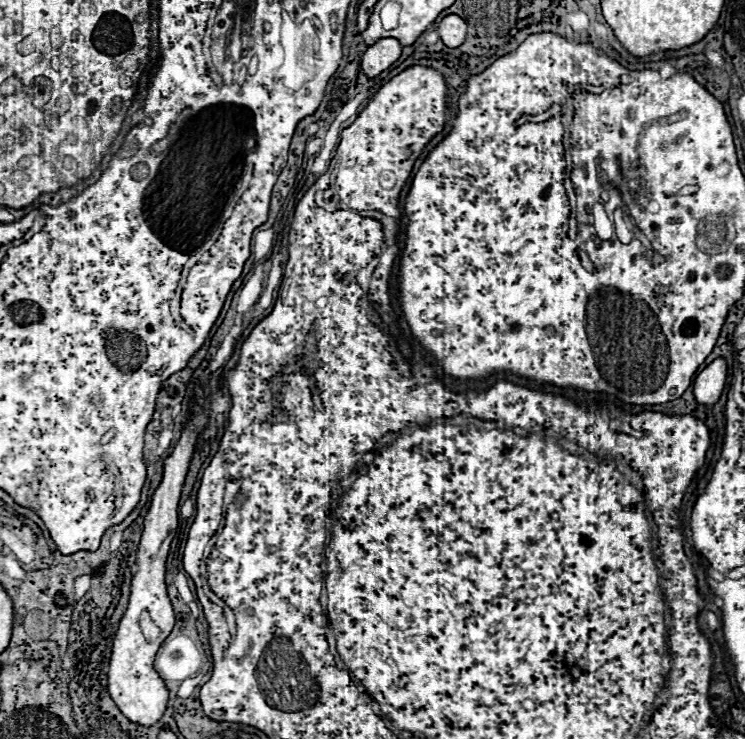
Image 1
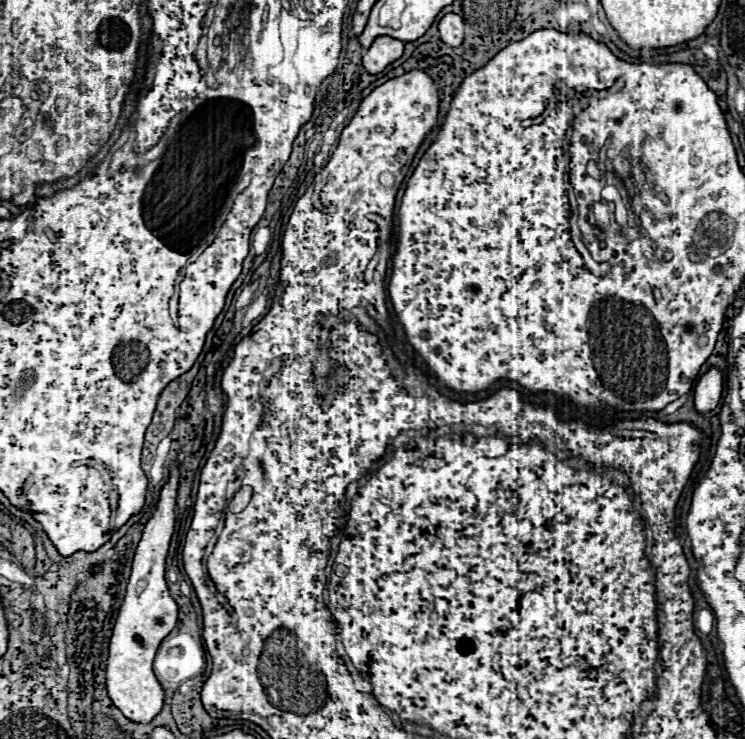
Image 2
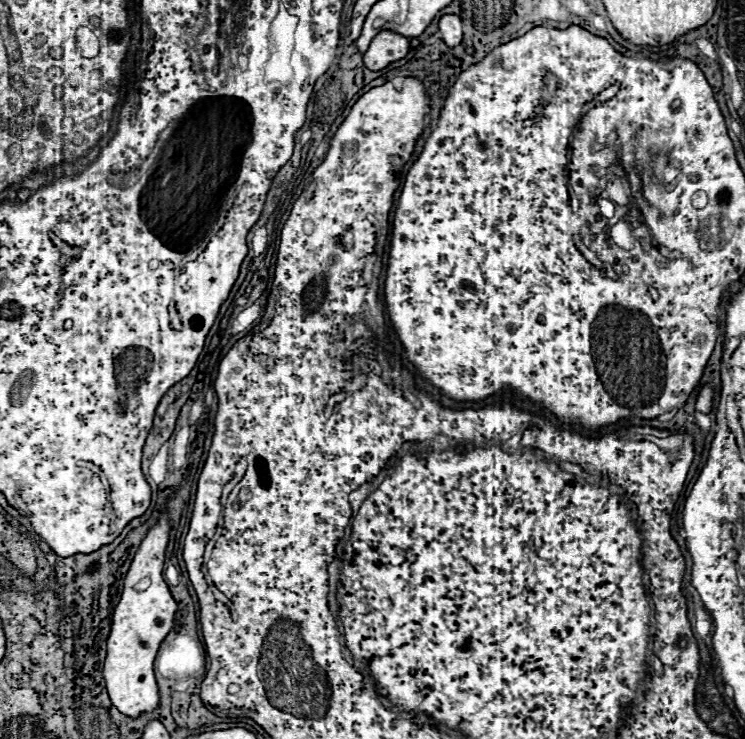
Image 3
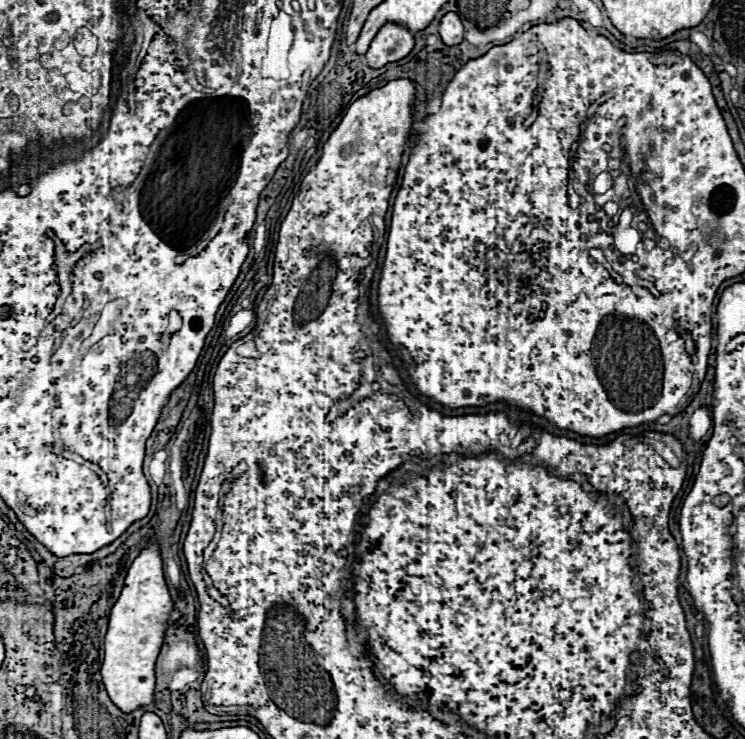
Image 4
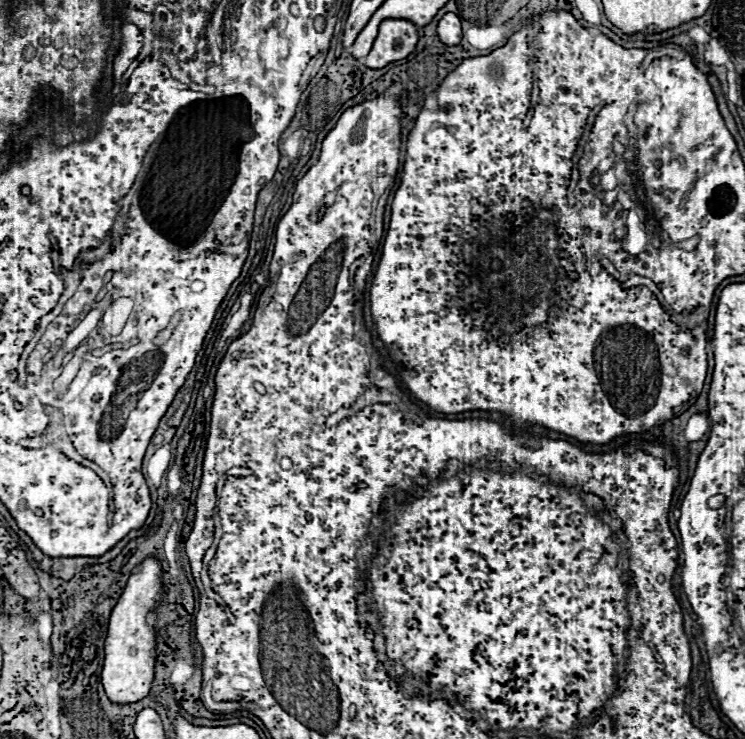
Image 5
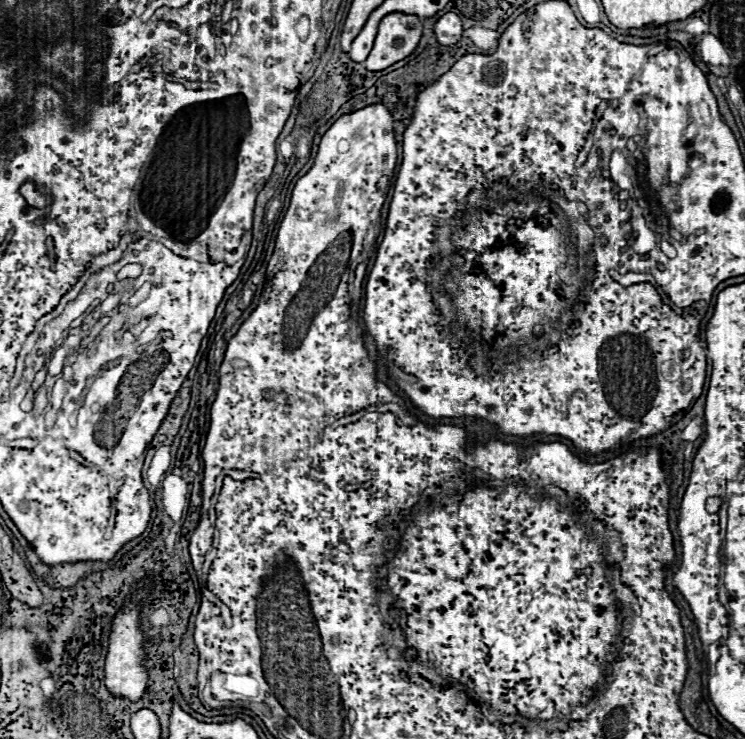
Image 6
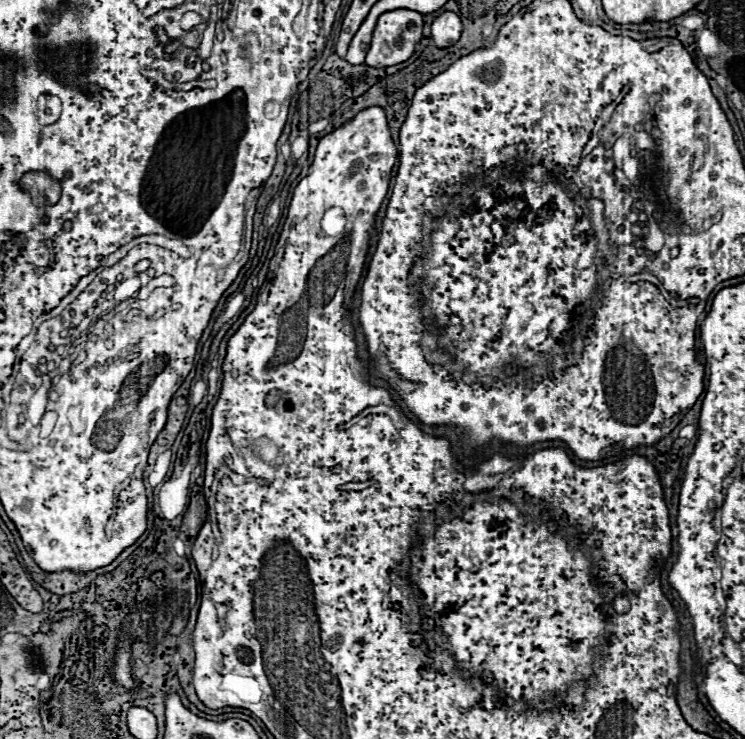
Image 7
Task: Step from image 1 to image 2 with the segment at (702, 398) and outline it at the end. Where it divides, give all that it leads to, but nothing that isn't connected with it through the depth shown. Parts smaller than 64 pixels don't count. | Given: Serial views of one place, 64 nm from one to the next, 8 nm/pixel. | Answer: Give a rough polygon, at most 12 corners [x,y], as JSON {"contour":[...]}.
{"contour":[[712,366],[698,378],[698,412],[716,408],[722,396],[722,370]]}

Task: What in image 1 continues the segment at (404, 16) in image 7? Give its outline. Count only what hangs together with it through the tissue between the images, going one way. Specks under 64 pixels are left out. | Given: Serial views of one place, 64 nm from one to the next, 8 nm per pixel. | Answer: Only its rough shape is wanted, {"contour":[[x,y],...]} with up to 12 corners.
{"contour":[[382,38],[362,58],[362,72],[376,78],[402,52],[396,38]]}

